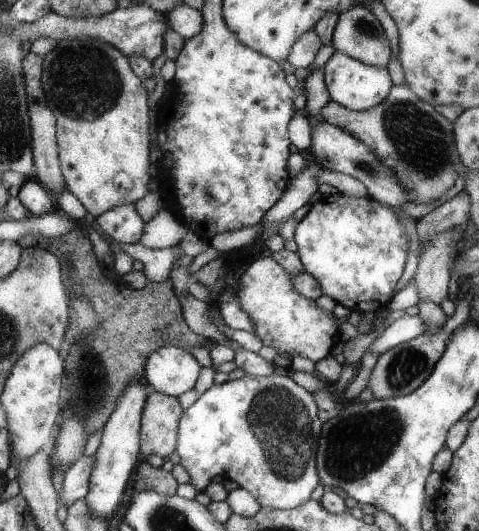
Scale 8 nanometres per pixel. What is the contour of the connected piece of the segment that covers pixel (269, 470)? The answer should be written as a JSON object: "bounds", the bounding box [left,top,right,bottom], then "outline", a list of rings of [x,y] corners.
{"bounds":[175,371,322,510],"outline":[[[282,371],[269,376],[253,377],[245,374],[237,380],[213,384],[182,412],[178,422],[175,453],[189,475],[189,485],[197,493],[203,492],[213,476],[235,482],[247,490],[257,503],[272,510],[290,510],[306,503],[311,490],[322,482],[315,470],[315,455],[319,441],[317,406],[313,396],[290,380]]]}

